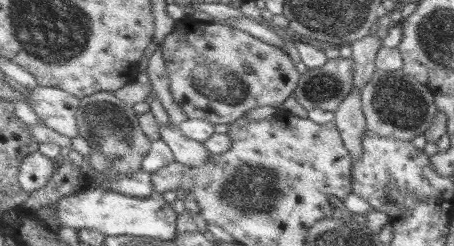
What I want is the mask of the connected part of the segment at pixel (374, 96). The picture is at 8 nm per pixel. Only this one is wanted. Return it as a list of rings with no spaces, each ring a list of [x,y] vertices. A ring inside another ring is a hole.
[[[377,70],[372,79],[361,87],[360,94],[367,129],[380,137],[395,137],[402,141],[413,140],[418,135],[423,135],[438,112],[430,89],[402,70],[392,73]]]

